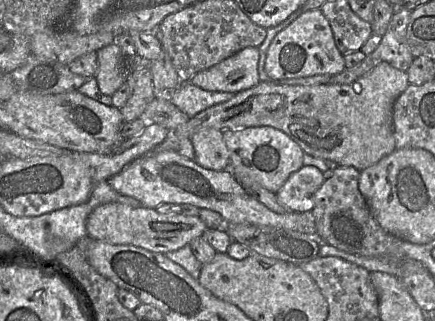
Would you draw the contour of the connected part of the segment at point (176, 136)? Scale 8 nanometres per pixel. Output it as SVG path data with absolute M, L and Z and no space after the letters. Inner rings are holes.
M382 62L370 72L349 84L285 85L269 79L235 93L223 103L213 105L174 129L169 129L165 139L152 151L177 151L180 142L204 128L237 130L248 127L270 126L287 134L304 153L325 161L333 161L339 167L351 166L362 171L376 164L396 149L393 135L393 105L398 96L409 86L407 73Z

